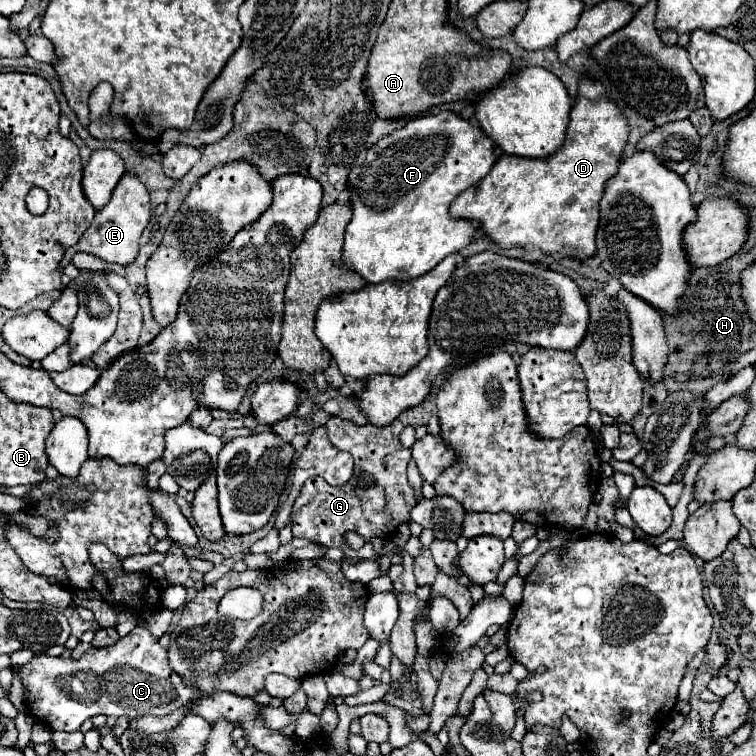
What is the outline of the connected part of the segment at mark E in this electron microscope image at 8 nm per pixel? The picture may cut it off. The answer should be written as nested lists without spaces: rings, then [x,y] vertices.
[[[127,172],[119,180],[117,188],[113,190],[113,196],[111,196],[109,204],[103,206],[103,210],[99,210],[95,214],[95,220],[91,222],[87,234],[83,234],[83,238],[75,244],[75,248],[66,250],[58,271],[63,274],[64,268],[71,263],[72,256],[79,250],[95,254],[105,262],[115,262],[115,264],[121,264],[121,266],[131,264],[135,260],[137,252],[139,252],[139,238],[141,238],[141,232],[147,226],[149,218],[151,218],[149,192],[147,192],[145,184],[135,174]]]

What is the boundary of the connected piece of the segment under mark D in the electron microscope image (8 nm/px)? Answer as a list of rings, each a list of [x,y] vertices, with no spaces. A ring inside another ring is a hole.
[[[583,78],[571,110],[567,140],[561,146],[563,150],[543,160],[503,154],[479,184],[453,200],[449,214],[453,218],[477,220],[481,232],[501,248],[533,244],[545,254],[587,260],[595,256],[603,184],[617,172],[627,136],[627,120],[605,96],[603,86]]]

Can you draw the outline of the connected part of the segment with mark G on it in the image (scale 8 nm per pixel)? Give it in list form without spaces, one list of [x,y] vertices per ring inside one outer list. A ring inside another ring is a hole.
[[[333,416],[325,428],[331,444],[339,450],[347,450],[355,458],[355,470],[347,486],[331,486],[323,482],[323,478],[309,478],[303,484],[291,512],[293,536],[309,538],[327,548],[341,548],[345,558],[377,560],[379,554],[373,550],[373,538],[391,538],[391,534],[395,534],[397,528],[409,520],[409,512],[417,504],[405,476],[411,450],[403,448],[399,442],[399,434],[405,426],[399,418],[387,426],[357,426],[351,420]],[[347,530],[365,538],[365,546],[361,550],[351,550],[343,544],[343,534]]]

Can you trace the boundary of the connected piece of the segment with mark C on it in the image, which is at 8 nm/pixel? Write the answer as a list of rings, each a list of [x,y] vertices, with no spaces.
[[[137,626],[127,636],[119,638],[109,648],[91,648],[79,660],[63,656],[37,654],[21,668],[13,668],[21,678],[25,708],[29,714],[47,724],[51,730],[75,732],[87,718],[97,714],[141,718],[147,714],[163,716],[177,710],[189,700],[197,700],[199,690],[179,678],[167,660],[167,650],[161,648],[157,638]]]

